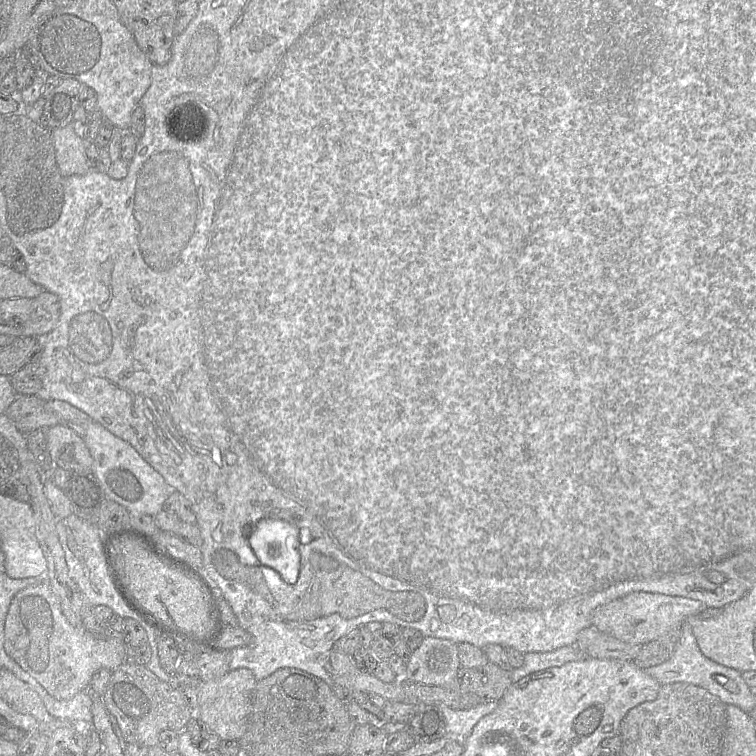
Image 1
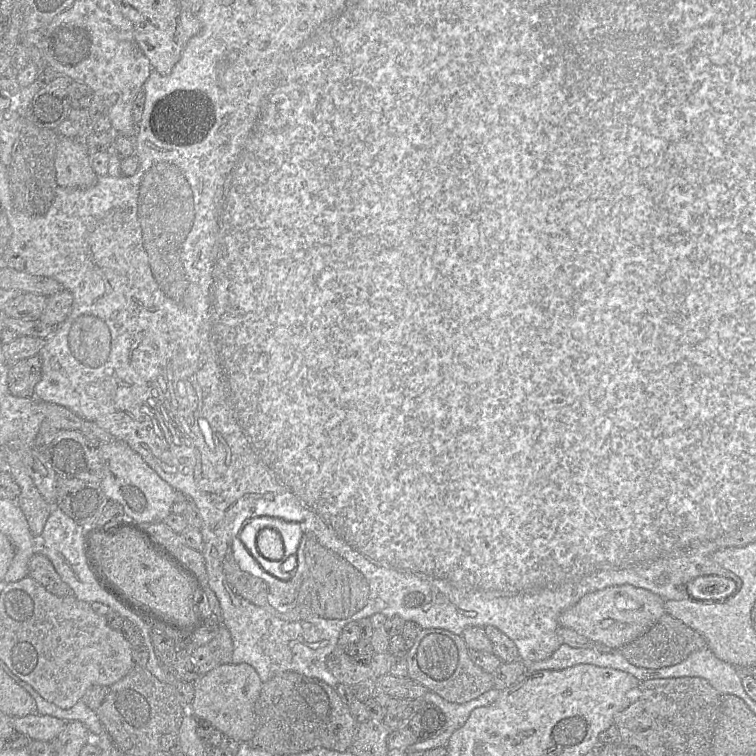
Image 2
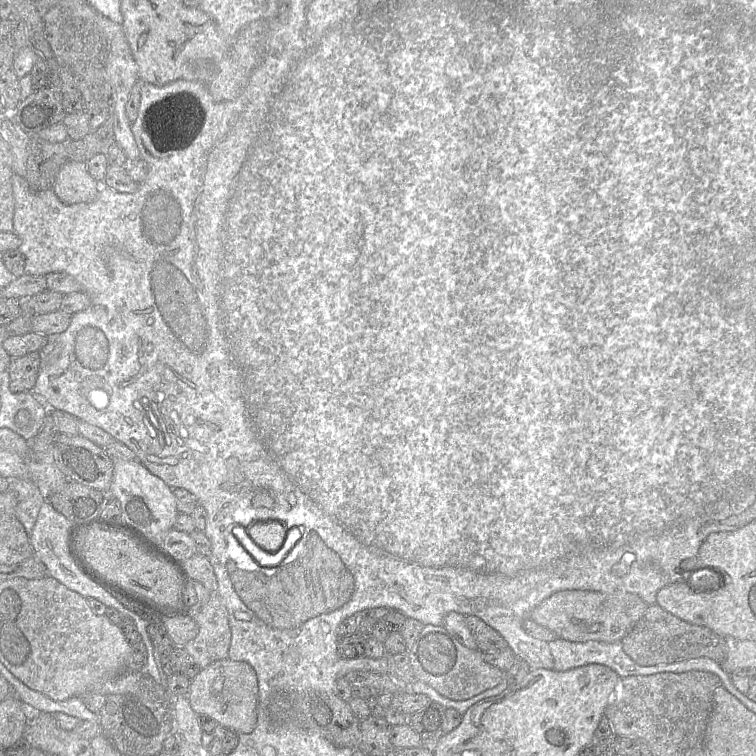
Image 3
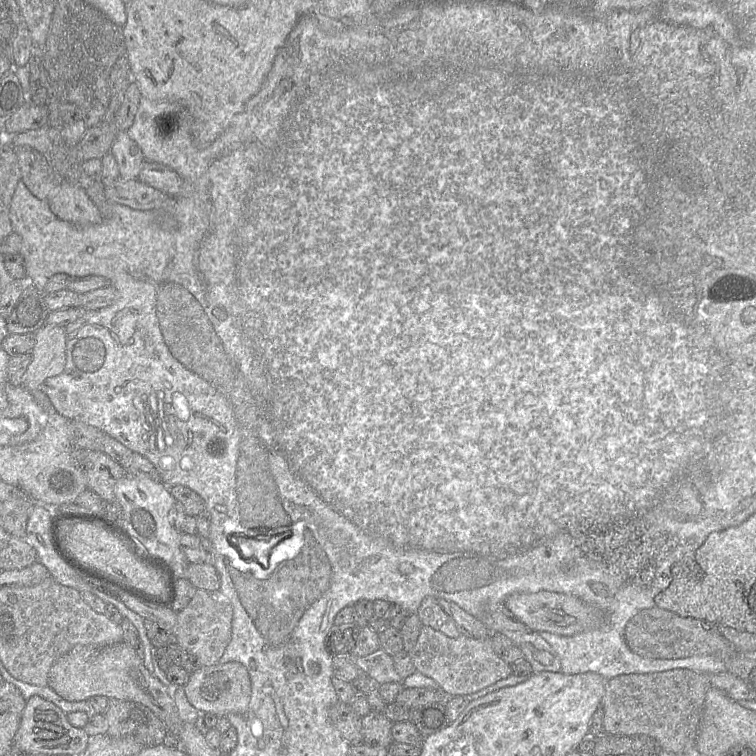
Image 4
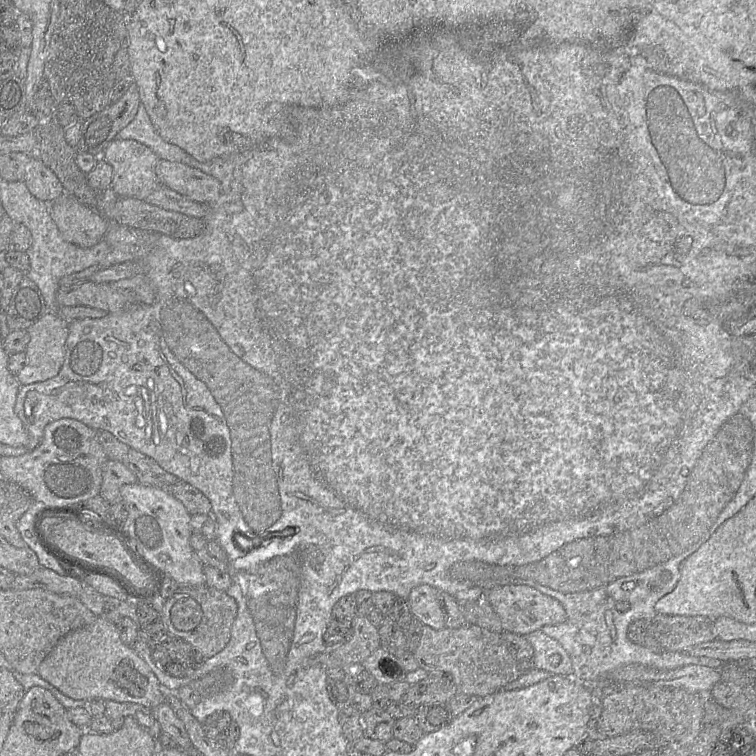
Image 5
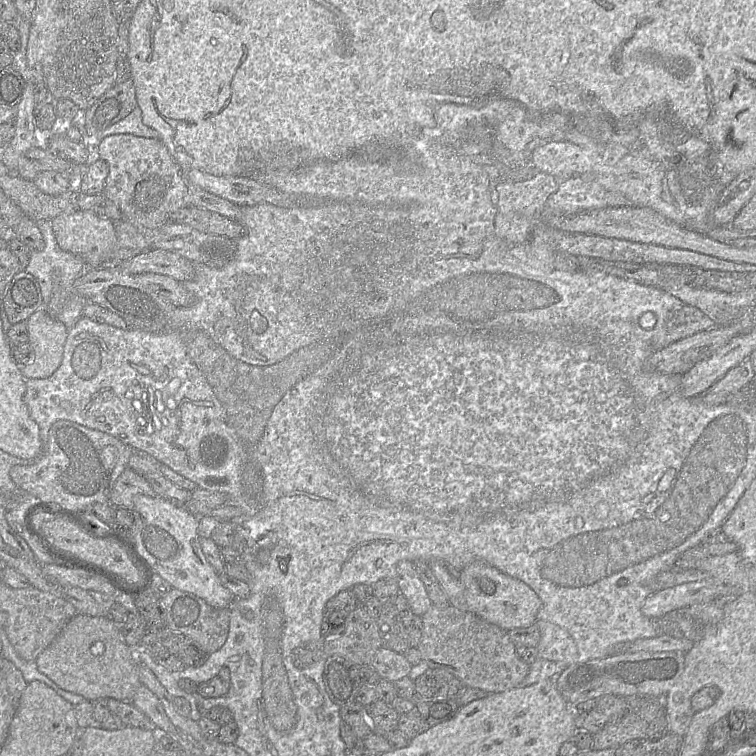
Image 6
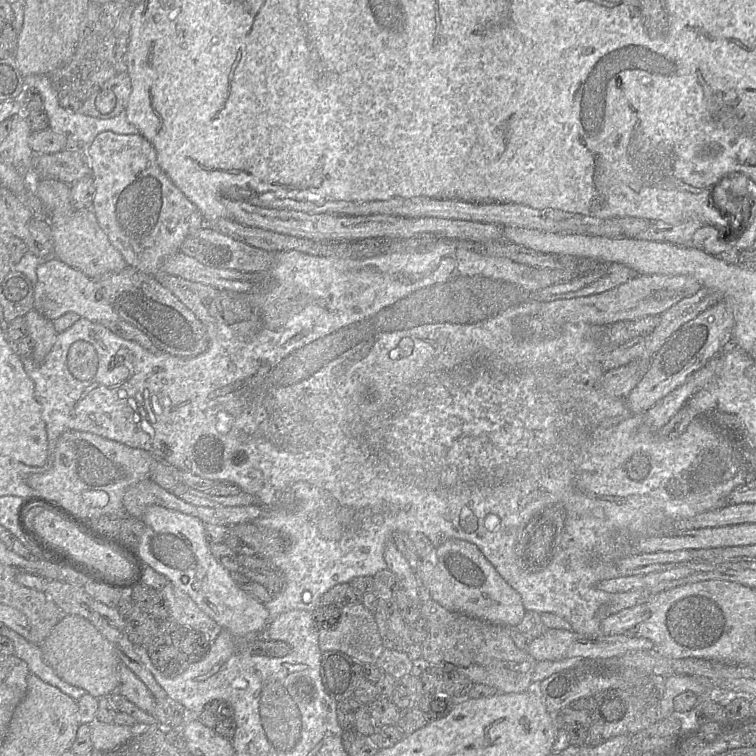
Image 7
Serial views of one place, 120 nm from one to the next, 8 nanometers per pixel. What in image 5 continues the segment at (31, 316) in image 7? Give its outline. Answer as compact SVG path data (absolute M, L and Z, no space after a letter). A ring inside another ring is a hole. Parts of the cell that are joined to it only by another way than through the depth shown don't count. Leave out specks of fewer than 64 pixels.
M50 312L43 315L37 322L27 329L30 336L26 347L26 365L17 375L21 385L29 385L49 380L58 375L66 354L66 340L69 333L69 324L58 313Z

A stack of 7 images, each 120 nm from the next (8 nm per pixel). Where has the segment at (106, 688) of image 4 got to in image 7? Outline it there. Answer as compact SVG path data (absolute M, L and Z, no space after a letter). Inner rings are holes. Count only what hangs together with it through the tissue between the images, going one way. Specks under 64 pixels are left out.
M63 614L40 647L45 662L67 683L82 688L95 698L107 697L118 690L120 659L113 645L87 619L77 615Z

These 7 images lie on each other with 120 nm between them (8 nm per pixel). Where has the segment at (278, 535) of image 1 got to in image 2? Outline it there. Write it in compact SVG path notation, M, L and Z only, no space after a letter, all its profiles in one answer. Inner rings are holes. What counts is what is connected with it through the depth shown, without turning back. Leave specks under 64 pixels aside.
M260 516L249 520L242 528L240 539L244 543L248 540L248 533L251 529L259 531L263 528L273 528L284 541L283 563L291 556L297 555L299 544L302 538L302 529L297 522L287 522L274 516Z

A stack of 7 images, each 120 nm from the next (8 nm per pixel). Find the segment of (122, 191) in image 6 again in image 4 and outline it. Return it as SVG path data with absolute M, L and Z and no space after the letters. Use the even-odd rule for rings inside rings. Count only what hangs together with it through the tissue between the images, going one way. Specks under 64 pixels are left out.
M126 131L118 132L110 152L119 167L119 178L123 180L138 179L145 157L138 144L131 139Z

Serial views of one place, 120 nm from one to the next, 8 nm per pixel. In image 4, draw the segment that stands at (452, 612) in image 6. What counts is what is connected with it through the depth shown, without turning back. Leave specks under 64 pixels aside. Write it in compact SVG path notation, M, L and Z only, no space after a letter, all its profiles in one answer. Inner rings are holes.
M423 625L417 642L409 654L417 671L435 680L451 695L473 694L512 674L511 666L495 654L491 637L475 639L460 635L451 638Z

